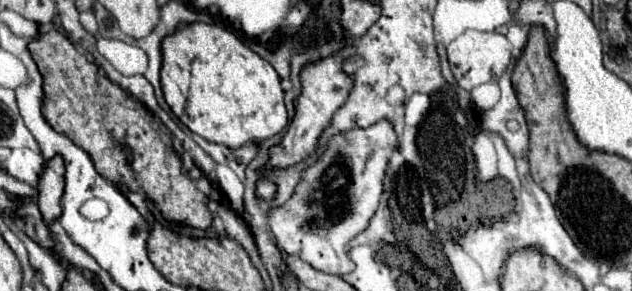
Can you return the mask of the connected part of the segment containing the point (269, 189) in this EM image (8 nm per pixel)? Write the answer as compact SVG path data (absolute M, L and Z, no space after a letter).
M266 177L258 179L258 183L256 183L256 197L258 199L272 201L276 197L276 193L278 193L278 185L274 185L274 181L270 181Z

